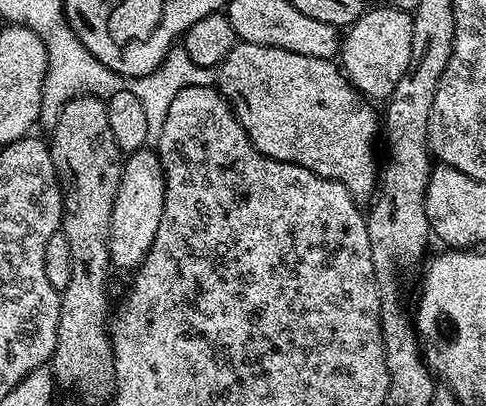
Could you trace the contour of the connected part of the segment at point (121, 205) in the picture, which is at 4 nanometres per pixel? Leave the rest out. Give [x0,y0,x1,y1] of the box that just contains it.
[109,148,165,271]

